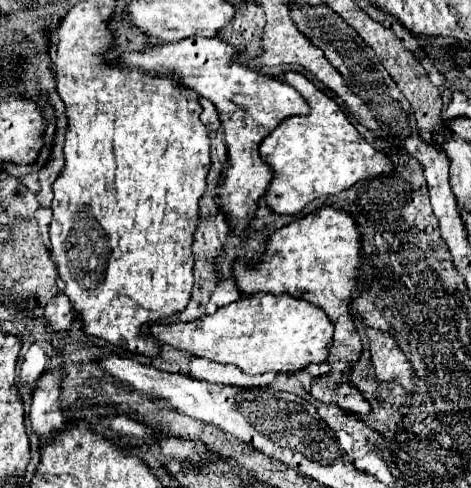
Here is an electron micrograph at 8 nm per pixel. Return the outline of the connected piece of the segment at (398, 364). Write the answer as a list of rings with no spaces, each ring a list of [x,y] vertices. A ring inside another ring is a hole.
[[[365,328],[371,350],[371,366],[375,370],[375,380],[381,384],[397,382],[405,388],[409,396],[415,394],[415,374],[407,356],[397,348],[397,340],[389,332],[375,328]]]

